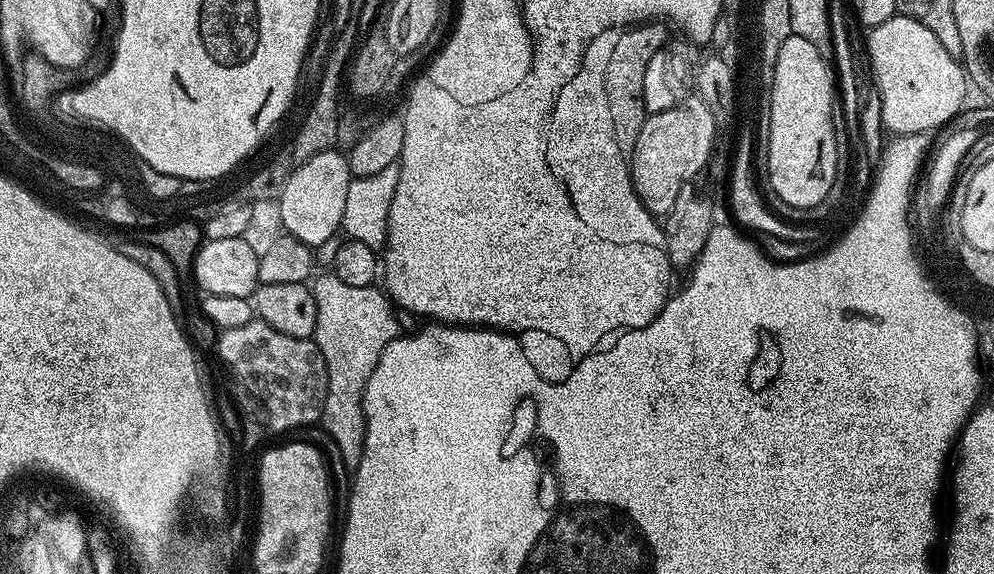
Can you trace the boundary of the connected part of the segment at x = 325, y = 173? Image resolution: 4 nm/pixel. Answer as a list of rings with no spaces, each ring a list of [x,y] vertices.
[[[343,151],[319,152],[304,160],[289,175],[278,199],[283,231],[309,248],[319,249],[319,244],[326,243],[335,232],[341,231],[342,210],[346,210],[346,190],[353,178]]]

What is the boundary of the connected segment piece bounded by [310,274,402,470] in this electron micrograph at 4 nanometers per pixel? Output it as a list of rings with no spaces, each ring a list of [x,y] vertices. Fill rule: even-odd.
[[[334,274],[327,275],[317,275],[310,284],[318,306],[314,339],[326,362],[328,375],[324,412],[319,423],[334,446],[338,446],[345,468],[355,470],[362,462],[364,449],[364,387],[374,366],[378,366],[378,358],[382,358],[382,350],[401,335],[402,329],[396,321],[397,309],[379,287],[350,286]]]

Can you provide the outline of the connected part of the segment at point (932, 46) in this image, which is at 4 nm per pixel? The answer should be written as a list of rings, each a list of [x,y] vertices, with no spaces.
[[[897,14],[871,29],[866,36],[866,53],[870,65],[870,73],[876,79],[875,91],[881,100],[881,122],[890,133],[897,132],[897,137],[918,136],[931,133],[931,128],[943,129],[949,120],[965,107],[964,99],[968,96],[970,81],[964,71],[963,63],[957,57],[946,52],[946,46],[938,42],[938,38],[922,22],[913,16]]]

